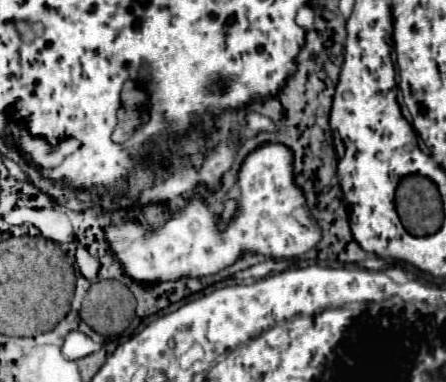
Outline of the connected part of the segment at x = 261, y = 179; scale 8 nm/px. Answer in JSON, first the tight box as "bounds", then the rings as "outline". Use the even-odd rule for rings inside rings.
{"bounds":[105,144,321,284],"outline":[[[263,144],[247,156],[247,160],[239,172],[239,182],[237,182],[241,188],[239,216],[231,224],[227,224],[227,226],[219,224],[219,220],[215,220],[215,216],[211,214],[205,200],[201,196],[195,196],[185,206],[183,212],[175,214],[159,230],[147,232],[147,226],[141,226],[141,224],[123,224],[123,226],[107,228],[105,238],[109,242],[109,248],[119,258],[125,272],[133,280],[147,282],[147,284],[155,284],[155,282],[163,282],[163,280],[177,280],[183,276],[215,274],[215,272],[223,270],[225,266],[231,266],[247,250],[255,252],[255,254],[263,254],[263,256],[273,256],[273,258],[301,256],[319,242],[321,230],[307,228],[295,218],[295,210],[301,204],[305,204],[305,198],[303,198],[303,192],[293,184],[293,166],[291,164],[293,164],[293,154],[289,148],[285,148],[281,144]]]}

